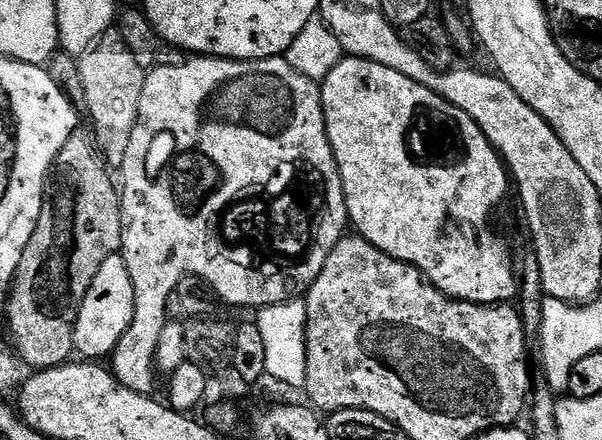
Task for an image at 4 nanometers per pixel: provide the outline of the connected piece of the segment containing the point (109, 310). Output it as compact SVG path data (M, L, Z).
M120 253L110 255L102 267L98 267L98 275L94 275L94 283L90 283L90 291L86 291L86 299L82 299L76 330L74 331L74 350L84 359L108 359L118 347L122 335L132 325L134 319L134 282L130 279L130 271L126 271L126 263Z

